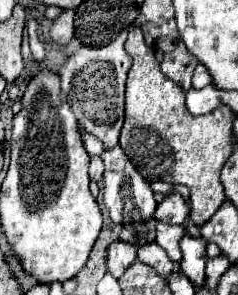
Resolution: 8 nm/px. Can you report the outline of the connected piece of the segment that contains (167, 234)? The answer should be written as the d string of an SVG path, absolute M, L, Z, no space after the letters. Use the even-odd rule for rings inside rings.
M155 221L155 231L157 231L155 243L167 251L169 259L173 259L173 261L181 261L179 239L185 235L185 229L183 229L181 225L169 225L169 223Z

